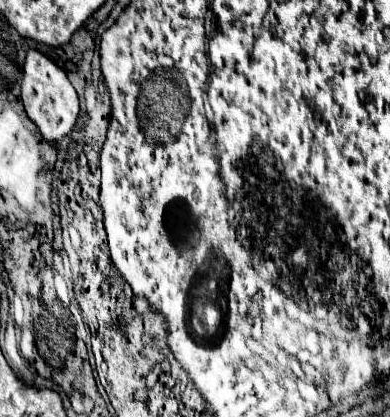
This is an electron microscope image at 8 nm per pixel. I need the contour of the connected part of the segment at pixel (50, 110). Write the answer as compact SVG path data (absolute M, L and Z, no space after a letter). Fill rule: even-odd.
M30 49L26 54L24 63L24 79L22 79L22 103L26 109L26 115L36 123L42 137L50 143L66 137L78 117L80 117L80 99L76 89L72 87L68 73L58 67L50 57L44 53Z

